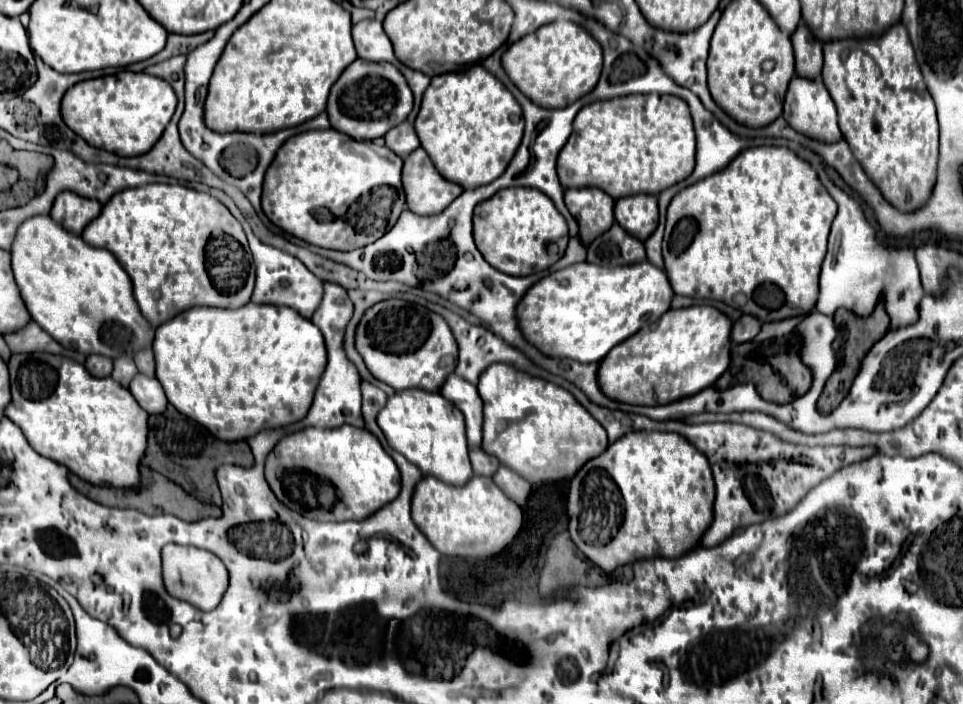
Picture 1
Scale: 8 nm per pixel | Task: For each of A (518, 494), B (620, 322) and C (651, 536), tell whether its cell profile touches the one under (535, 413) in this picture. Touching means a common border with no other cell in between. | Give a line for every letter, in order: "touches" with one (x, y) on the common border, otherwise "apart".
A: touches (517, 474)
B: apart
C: touches (589, 460)

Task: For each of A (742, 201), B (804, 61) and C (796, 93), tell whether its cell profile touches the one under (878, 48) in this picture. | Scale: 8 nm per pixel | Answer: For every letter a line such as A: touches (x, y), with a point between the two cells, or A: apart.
A: apart
B: touches (823, 60)
C: touches (834, 106)

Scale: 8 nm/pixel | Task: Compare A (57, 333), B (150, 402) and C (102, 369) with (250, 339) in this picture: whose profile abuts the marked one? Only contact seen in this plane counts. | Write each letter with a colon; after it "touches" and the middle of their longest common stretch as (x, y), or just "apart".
A: touches (154, 336)
B: touches (163, 389)
C: apart

